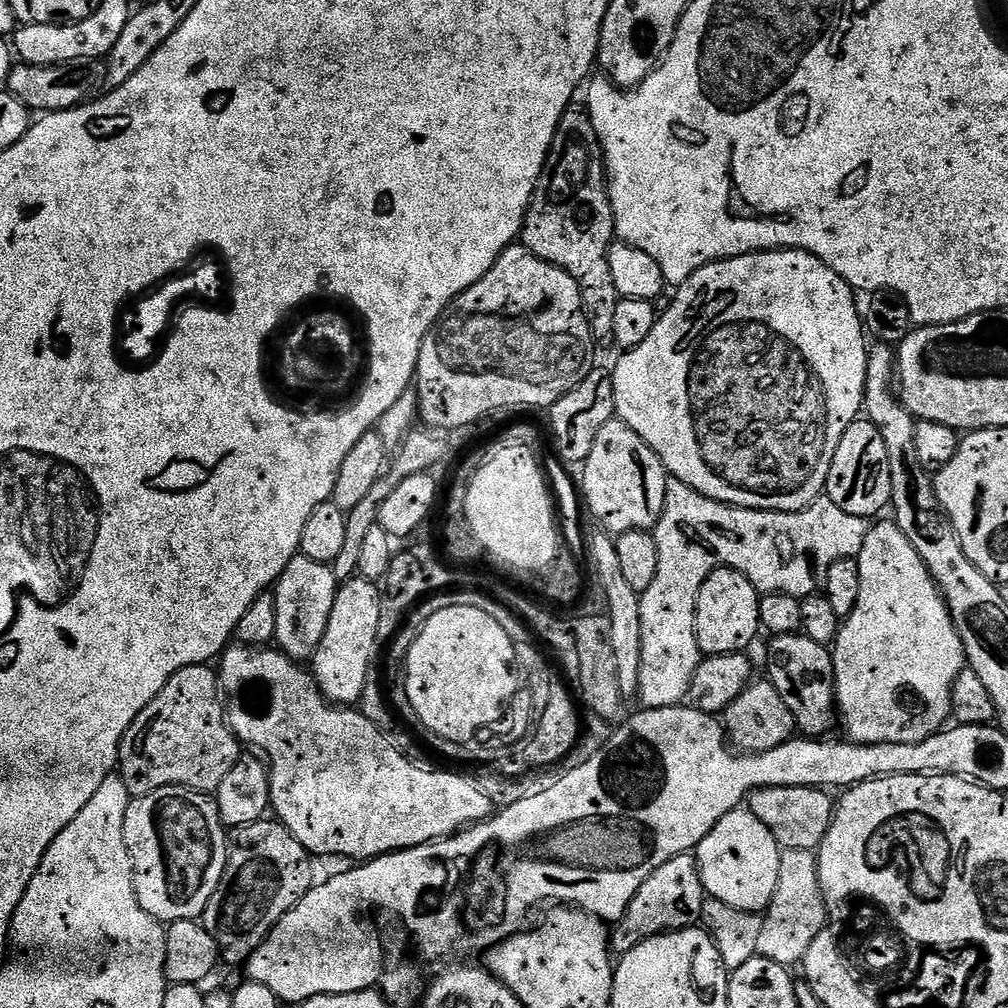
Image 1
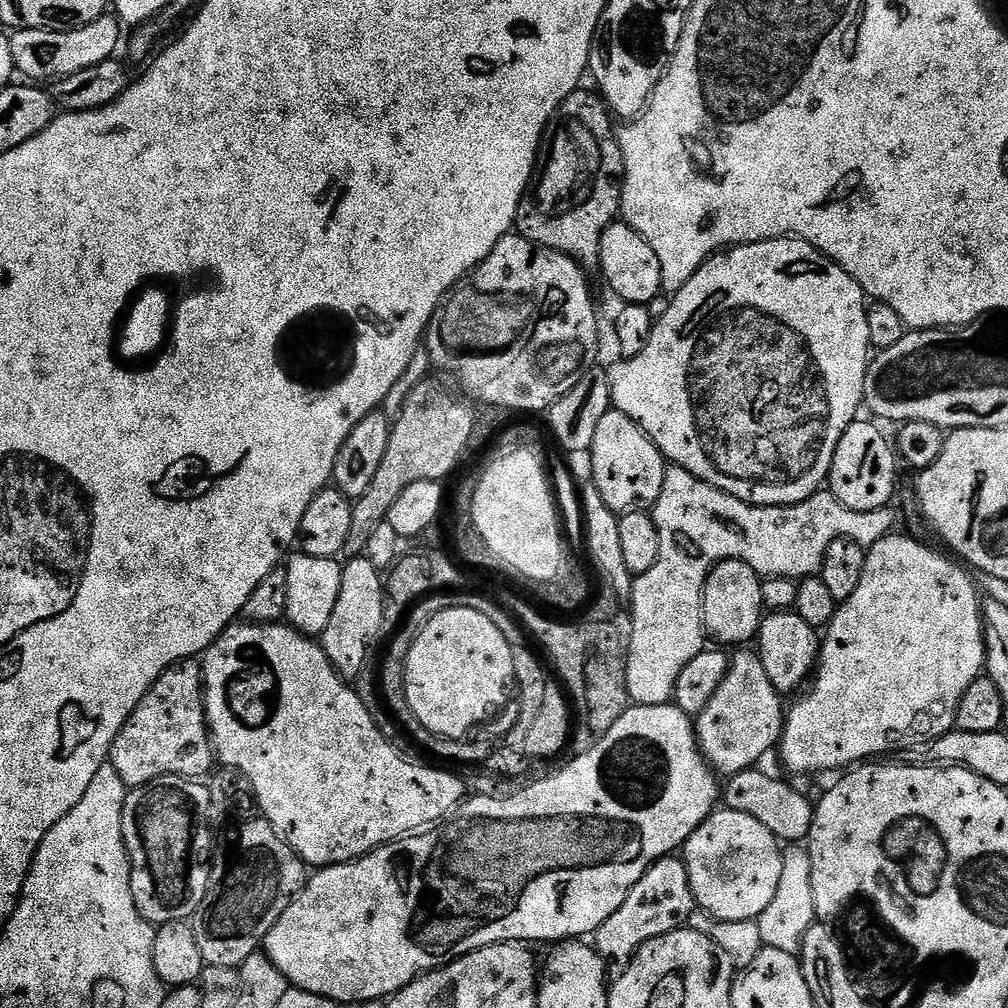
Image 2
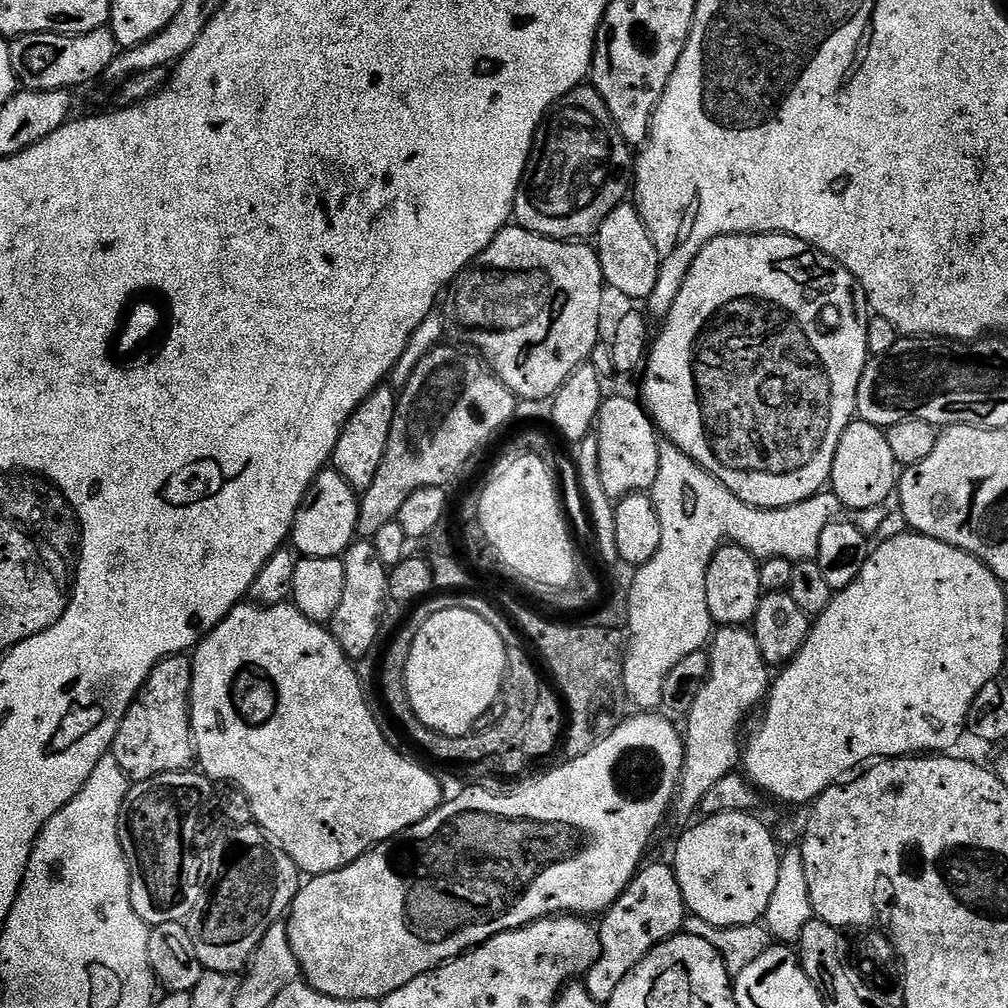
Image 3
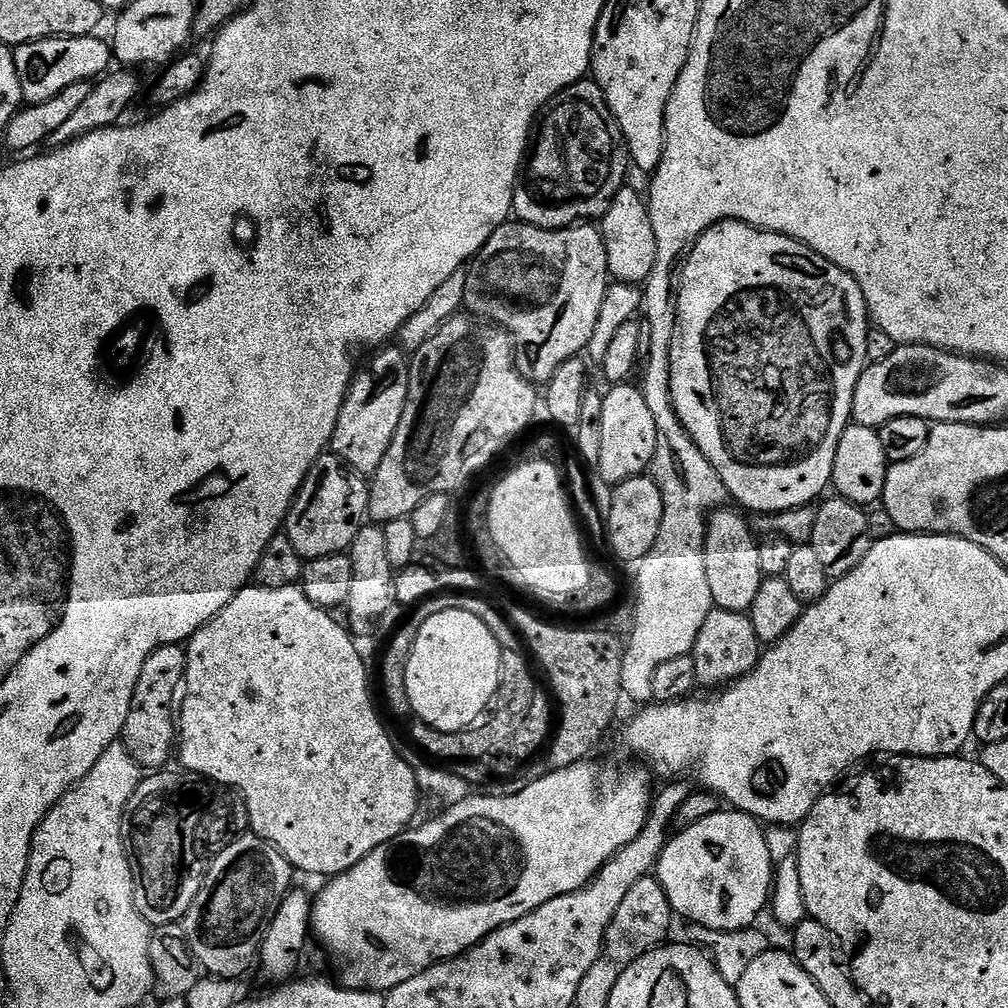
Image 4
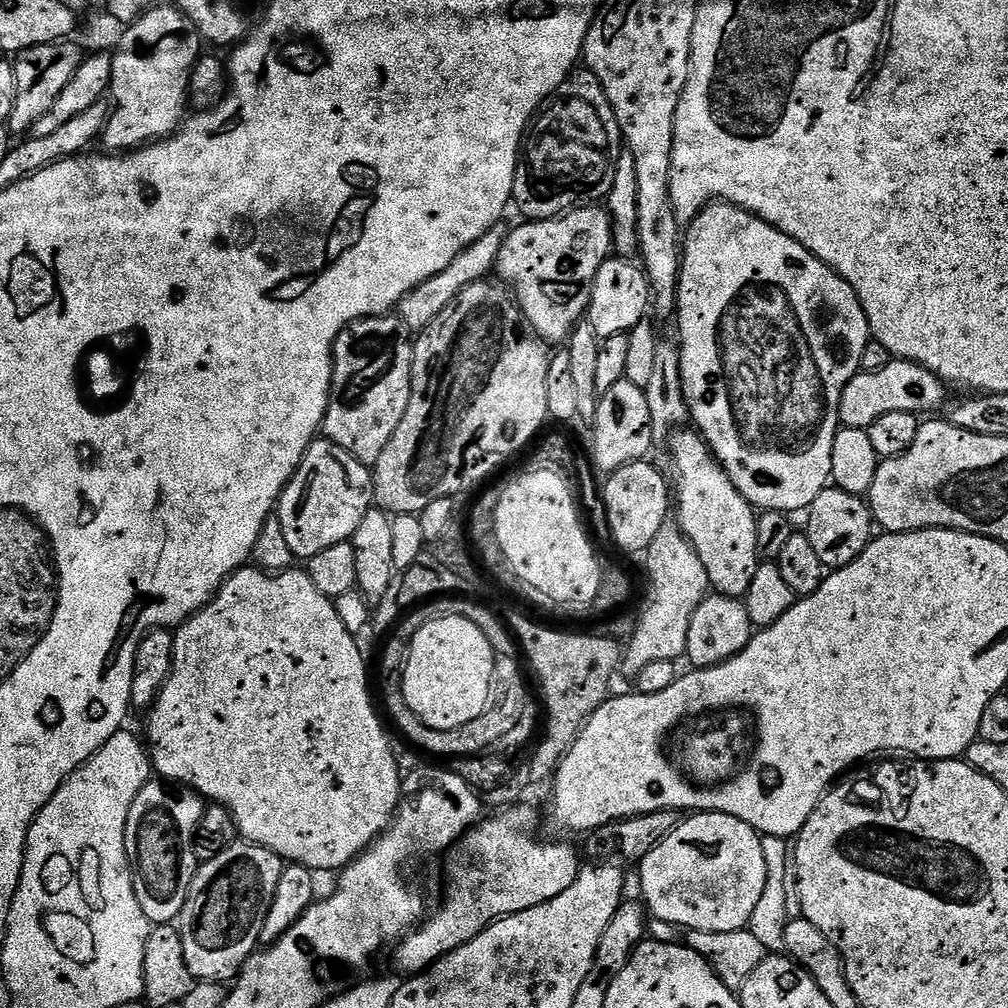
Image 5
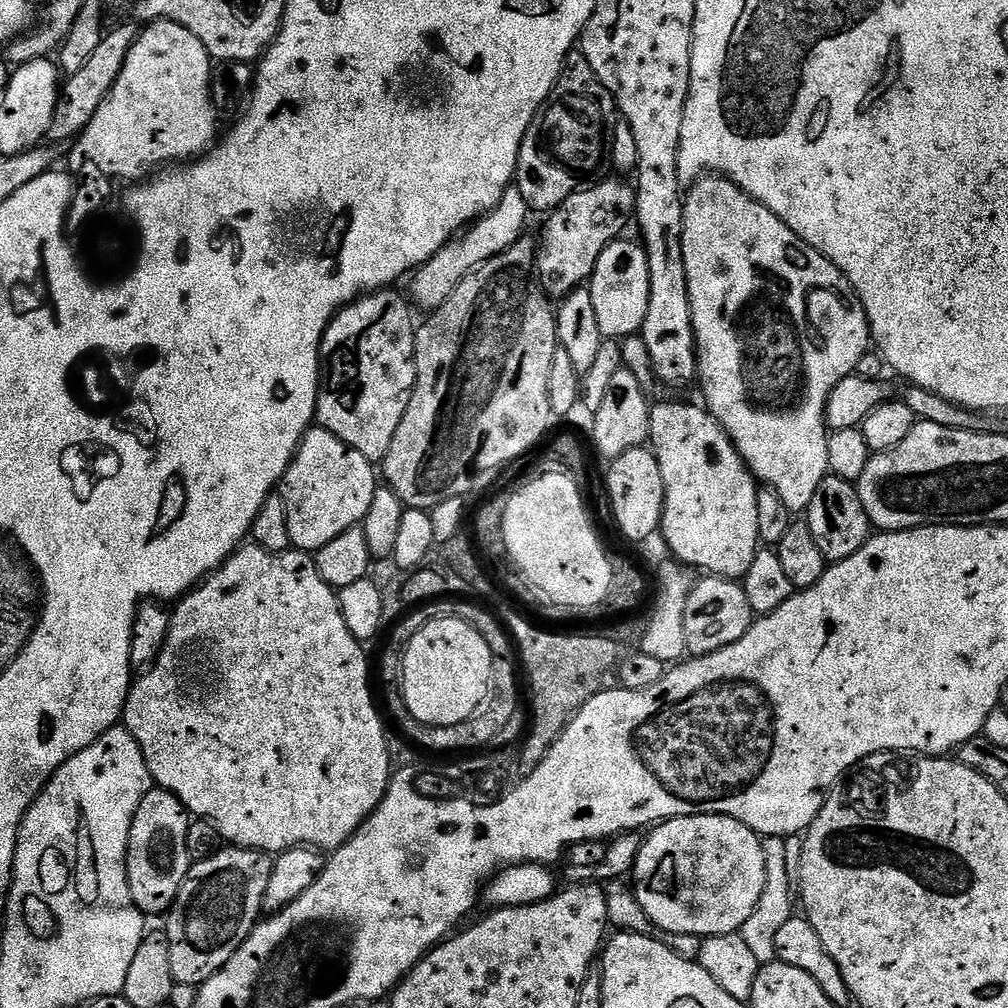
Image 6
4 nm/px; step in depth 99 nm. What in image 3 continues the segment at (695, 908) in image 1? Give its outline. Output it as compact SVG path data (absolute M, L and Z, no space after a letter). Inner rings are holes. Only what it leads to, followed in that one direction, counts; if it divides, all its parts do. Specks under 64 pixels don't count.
M645 863L623 894L603 913L601 920L604 921L599 921L600 957L582 980L590 998L602 1006L607 1005L622 978L642 962L649 950L683 929L685 915L682 886L678 886L675 867L671 863Z

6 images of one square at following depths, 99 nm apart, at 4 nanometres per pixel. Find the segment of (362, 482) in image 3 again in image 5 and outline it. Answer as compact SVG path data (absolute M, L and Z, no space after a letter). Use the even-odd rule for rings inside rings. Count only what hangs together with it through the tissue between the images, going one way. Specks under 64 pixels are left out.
M396 314L365 316L342 330L332 351L332 393L324 415L323 435L346 450L358 462L374 466L386 450L386 442L394 438L412 393L412 350L414 344L403 319Z

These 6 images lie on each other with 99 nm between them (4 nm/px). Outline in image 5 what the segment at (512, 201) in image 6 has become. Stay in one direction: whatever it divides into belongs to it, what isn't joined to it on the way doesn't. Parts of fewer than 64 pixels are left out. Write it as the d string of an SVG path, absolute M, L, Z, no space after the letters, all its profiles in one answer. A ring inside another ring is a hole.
M498 223L482 236L477 242L474 242L462 254L458 256L442 272L435 275L434 278L428 279L420 284L400 301L398 305L398 314L404 321L404 325L412 332L421 332L428 328L430 322L442 312L442 310L452 304L454 298L466 286L485 279L495 267L498 252L500 252L503 242L507 236L508 230L503 223Z

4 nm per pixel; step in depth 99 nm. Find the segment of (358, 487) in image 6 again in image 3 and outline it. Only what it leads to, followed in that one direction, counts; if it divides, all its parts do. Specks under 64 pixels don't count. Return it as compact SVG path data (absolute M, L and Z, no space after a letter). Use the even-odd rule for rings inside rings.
M329 466L324 471L319 472L314 478L314 482L306 490L302 502L298 506L298 514L292 523L292 535L290 544L301 557L304 558L340 558L344 552L352 545L353 540L357 539L356 527L358 526L358 510L360 509L360 496L338 474L336 469Z

